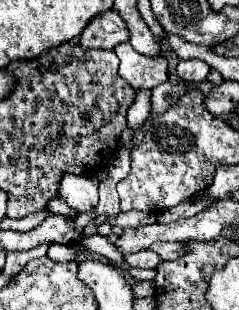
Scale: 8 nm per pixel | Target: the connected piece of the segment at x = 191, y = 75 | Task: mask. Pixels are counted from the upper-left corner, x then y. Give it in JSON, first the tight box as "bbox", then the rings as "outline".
{"bbox":[176,59,210,83],"outline":[[[180,59],[176,73],[180,79],[190,79],[194,83],[206,81],[206,75],[210,73],[210,65],[202,59]]]}

